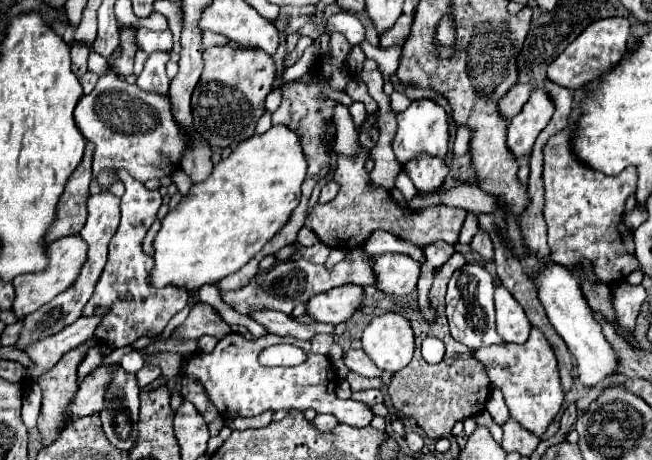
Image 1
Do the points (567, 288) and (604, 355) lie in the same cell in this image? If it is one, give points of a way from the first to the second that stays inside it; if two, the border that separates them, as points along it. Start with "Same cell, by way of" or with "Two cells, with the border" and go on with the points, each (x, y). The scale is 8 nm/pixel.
Same cell, by way of (579, 323)

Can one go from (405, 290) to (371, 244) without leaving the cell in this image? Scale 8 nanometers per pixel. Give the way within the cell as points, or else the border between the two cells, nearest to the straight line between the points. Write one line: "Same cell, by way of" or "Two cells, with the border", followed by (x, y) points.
Two cells, with the border (364, 252), (368, 252), (371, 254), (403, 253), (404, 255), (411, 257), (413, 259), (413, 262), (419, 263), (422, 267)

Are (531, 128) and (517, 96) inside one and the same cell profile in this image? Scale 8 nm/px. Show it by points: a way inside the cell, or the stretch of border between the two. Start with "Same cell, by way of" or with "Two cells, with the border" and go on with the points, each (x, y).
Two cells, with the border (508, 121), (512, 120), (522, 111), (525, 104), (530, 100), (530, 95), (533, 94), (535, 88)

